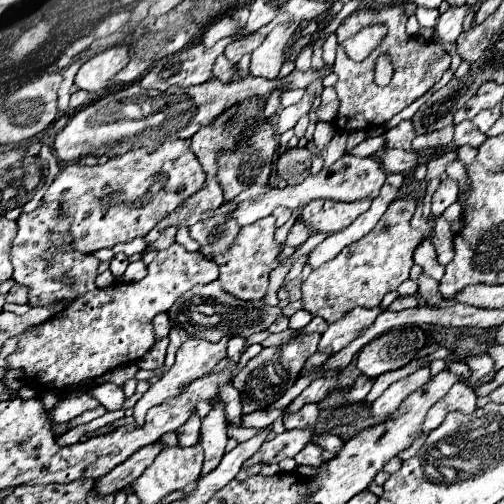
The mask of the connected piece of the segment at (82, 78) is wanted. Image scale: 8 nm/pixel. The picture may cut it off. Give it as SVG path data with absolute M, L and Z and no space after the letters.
M114 45L88 61L84 61L76 73L76 87L84 91L102 91L110 85L110 79L128 63L128 45Z

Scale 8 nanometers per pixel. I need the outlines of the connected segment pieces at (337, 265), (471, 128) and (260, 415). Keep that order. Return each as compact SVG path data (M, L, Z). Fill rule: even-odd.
M408 197L392 201L386 215L368 235L344 247L334 259L326 261L324 267L313 270L302 284L304 309L310 311L314 317L320 315L328 323L332 323L344 317L354 307L372 309L380 305L382 297L388 291L398 289L398 285L408 279L410 267L414 265L412 253L424 239L420 231L410 227L414 211L416 203Z
M462 121L460 125L456 125L456 133L454 133L454 145L456 147L462 147L462 145L480 147L486 139L488 137L484 133L480 133L472 121Z
M274 403L270 407L264 407L264 409L256 409L248 415L242 413L242 427L256 427L256 429L262 429L262 427L268 427L272 425L278 417L284 415L284 407L280 403Z

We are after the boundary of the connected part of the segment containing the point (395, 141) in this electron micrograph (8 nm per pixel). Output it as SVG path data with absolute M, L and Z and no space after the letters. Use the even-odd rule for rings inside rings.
M400 121L396 127L388 129L384 133L384 139L386 139L386 145L392 147L392 149L404 149L404 151L410 151L410 143L412 139L416 137L414 129L412 129L412 121Z

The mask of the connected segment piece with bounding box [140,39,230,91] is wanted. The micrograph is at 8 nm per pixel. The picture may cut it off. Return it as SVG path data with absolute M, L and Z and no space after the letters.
M222 39L212 49L204 49L200 47L200 43L194 43L174 55L164 57L156 61L152 69L140 79L140 87L166 91L172 85L190 87L190 85L206 83L212 77L214 59L224 53L224 47L228 43L230 39Z

